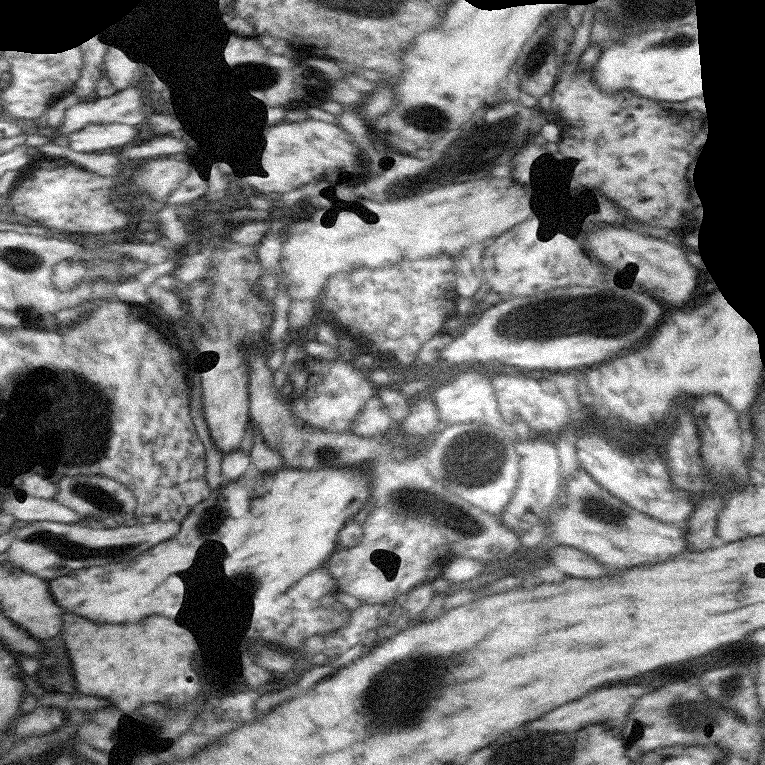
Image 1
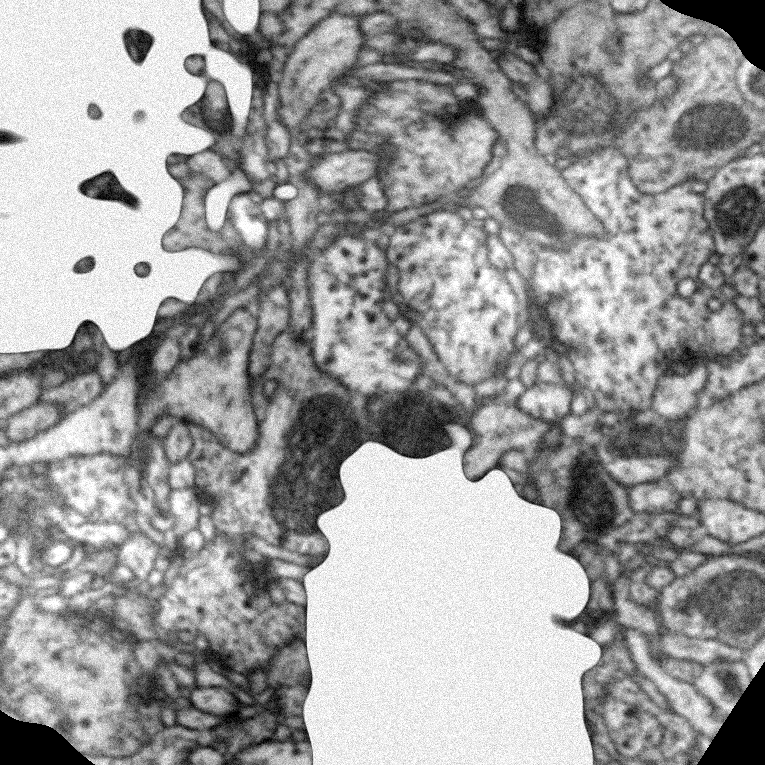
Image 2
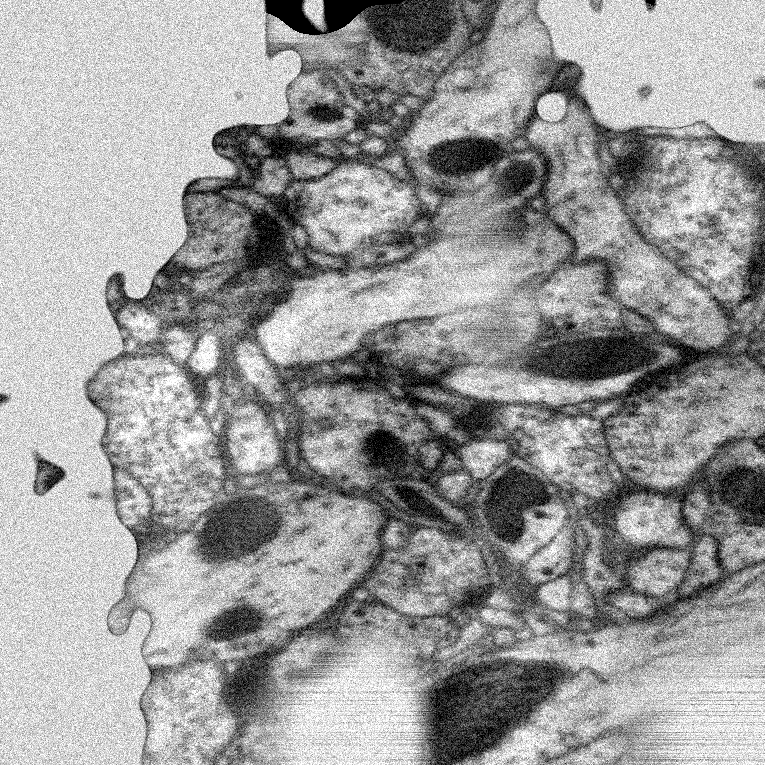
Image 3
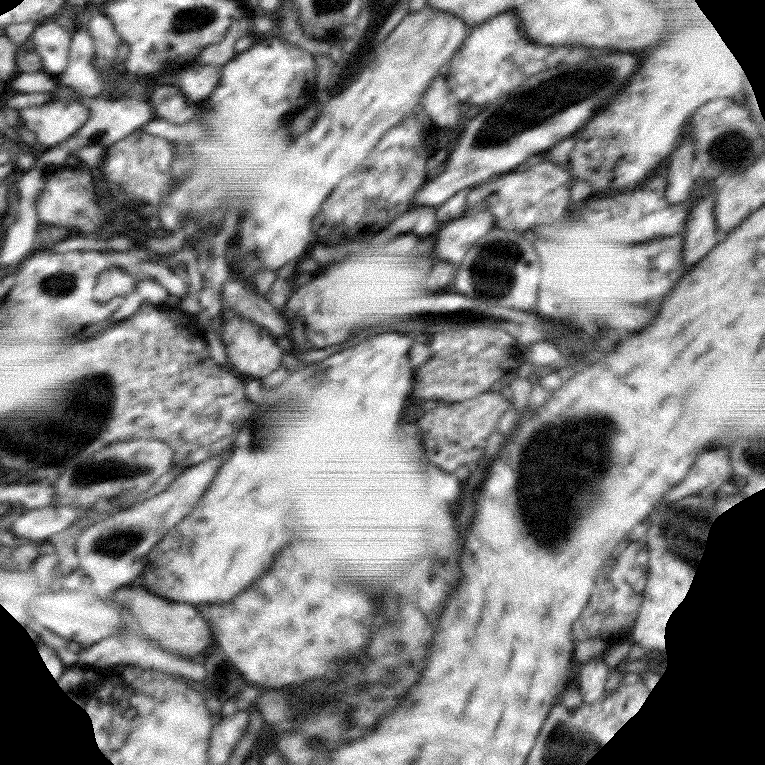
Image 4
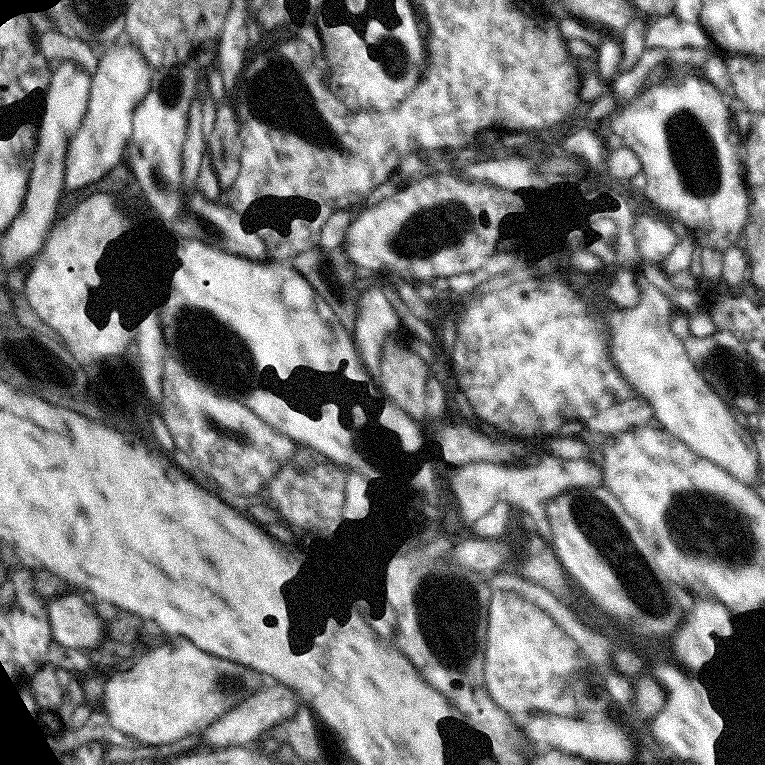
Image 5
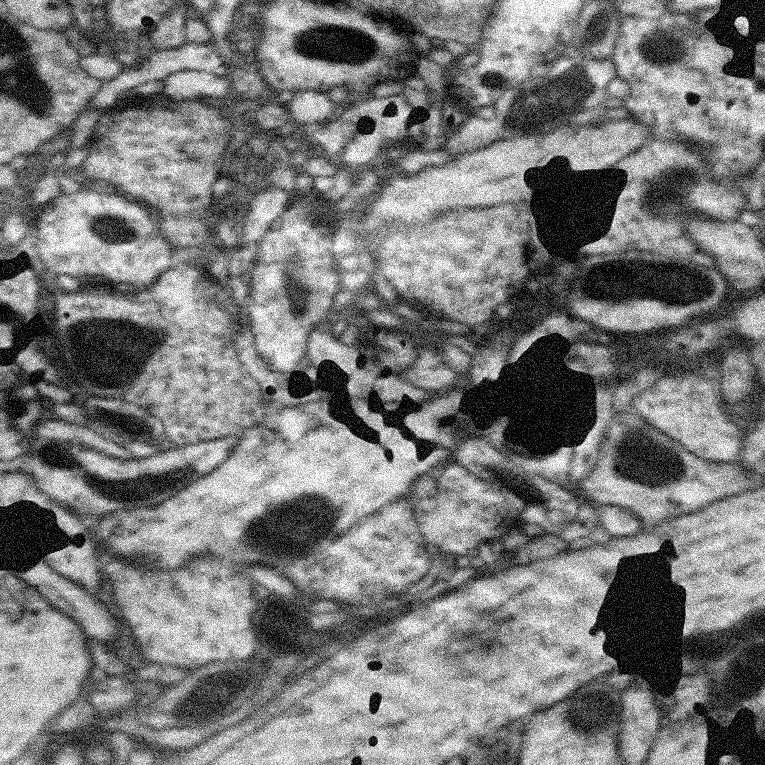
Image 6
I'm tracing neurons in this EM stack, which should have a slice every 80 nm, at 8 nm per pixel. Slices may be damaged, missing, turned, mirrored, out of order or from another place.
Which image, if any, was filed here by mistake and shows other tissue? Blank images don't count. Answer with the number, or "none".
2

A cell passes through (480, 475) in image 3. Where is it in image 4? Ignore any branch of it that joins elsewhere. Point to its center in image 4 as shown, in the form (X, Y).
(456, 239)

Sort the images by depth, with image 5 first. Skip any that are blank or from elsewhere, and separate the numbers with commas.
5, 6, 1, 4, 3

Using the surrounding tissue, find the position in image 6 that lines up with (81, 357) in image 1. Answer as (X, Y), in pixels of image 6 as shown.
(132, 309)

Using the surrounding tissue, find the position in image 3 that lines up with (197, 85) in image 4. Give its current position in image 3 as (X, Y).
(297, 176)

